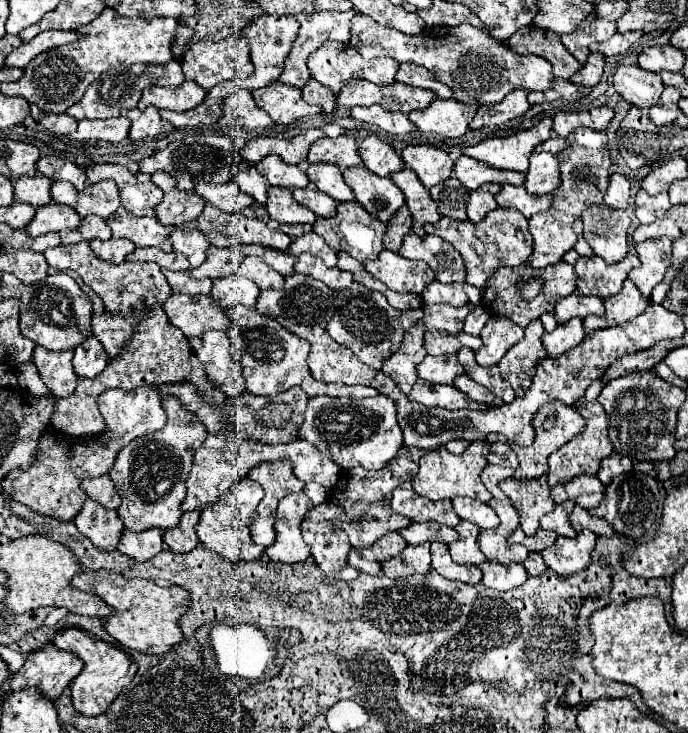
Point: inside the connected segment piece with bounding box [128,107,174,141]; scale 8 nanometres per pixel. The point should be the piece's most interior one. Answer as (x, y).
(149, 124)

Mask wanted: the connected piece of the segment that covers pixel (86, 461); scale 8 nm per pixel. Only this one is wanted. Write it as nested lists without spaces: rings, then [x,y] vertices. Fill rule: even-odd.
[[[138,387],[132,391],[108,389],[96,399],[96,403],[106,423],[104,431],[80,437],[72,437],[56,429],[44,431],[40,435],[38,455],[32,467],[14,469],[4,477],[4,491],[12,499],[28,505],[36,513],[54,517],[58,521],[72,521],[88,499],[88,495],[80,489],[80,483],[88,477],[98,477],[110,471],[122,445],[142,437],[144,433],[158,431],[166,423],[164,409],[160,407],[158,387]]]

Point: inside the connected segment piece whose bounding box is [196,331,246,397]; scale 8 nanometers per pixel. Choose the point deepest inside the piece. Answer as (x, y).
(214, 356)

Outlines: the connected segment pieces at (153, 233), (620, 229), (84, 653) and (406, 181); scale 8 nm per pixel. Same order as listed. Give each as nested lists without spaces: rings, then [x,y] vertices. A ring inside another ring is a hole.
[[[118,207],[106,223],[112,229],[114,239],[130,239],[140,247],[160,247],[164,253],[172,251],[168,229],[156,221],[156,217],[134,217],[124,207]]]
[[[594,203],[580,217],[584,221],[582,237],[598,257],[616,263],[628,255],[628,227],[632,221],[626,211]]]
[[[76,627],[62,629],[62,631],[58,631],[54,635],[52,643],[58,649],[66,649],[66,651],[70,651],[72,655],[76,655],[76,657],[80,657],[84,661],[84,669],[70,683],[70,689],[72,689],[72,703],[74,703],[76,711],[86,715],[86,717],[96,717],[96,715],[104,713],[112,705],[112,701],[120,695],[120,691],[136,675],[136,663],[122,649],[114,647],[112,643],[106,643],[106,641],[90,637],[82,629],[76,629]]]
[[[402,169],[398,173],[394,173],[390,177],[406,195],[406,207],[412,213],[414,225],[412,231],[416,235],[426,235],[424,233],[424,225],[426,223],[436,223],[440,219],[440,213],[436,209],[436,203],[432,201],[428,189],[422,187],[420,179],[416,177],[416,173],[412,169]]]

